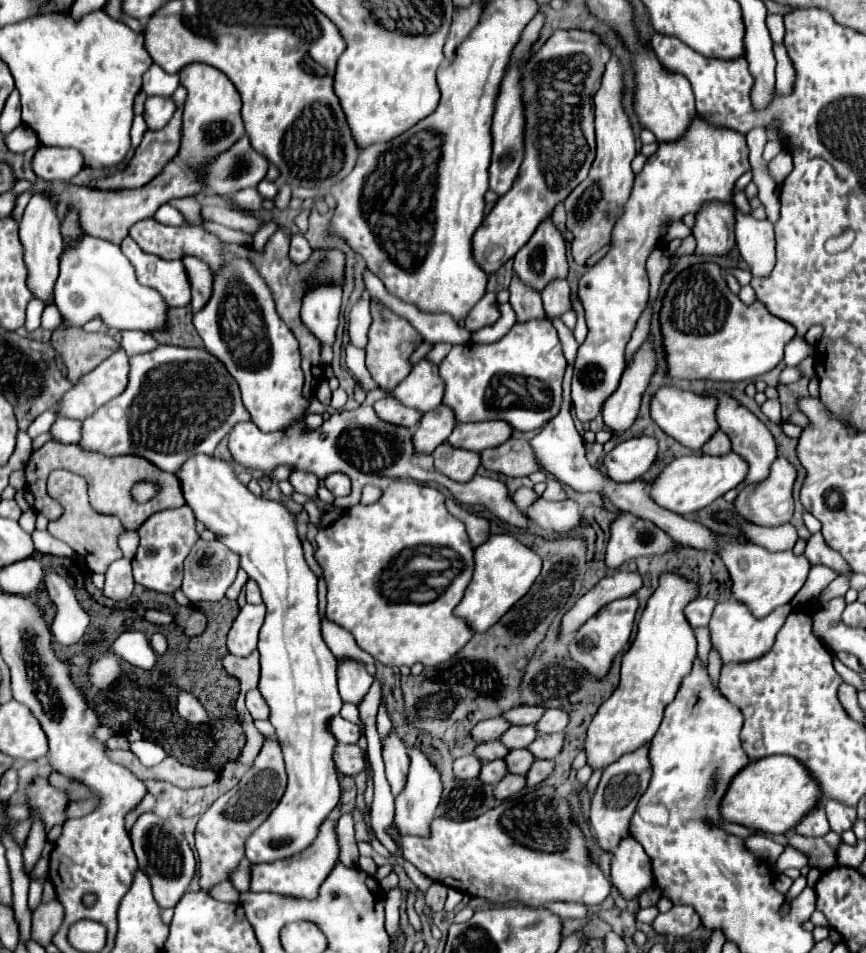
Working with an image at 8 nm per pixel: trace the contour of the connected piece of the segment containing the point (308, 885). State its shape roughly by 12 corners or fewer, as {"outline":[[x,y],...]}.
{"outline":[[326,819],[306,851],[254,865],[250,891],[314,899],[338,863]]}

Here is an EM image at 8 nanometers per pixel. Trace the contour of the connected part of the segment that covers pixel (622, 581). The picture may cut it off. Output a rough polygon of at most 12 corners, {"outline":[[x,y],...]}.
{"outline":[[638,571],[600,579],[564,615],[560,635],[576,633],[606,603],[642,587]]}

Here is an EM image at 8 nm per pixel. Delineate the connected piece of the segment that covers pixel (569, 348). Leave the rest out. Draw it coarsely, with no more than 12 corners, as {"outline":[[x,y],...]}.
{"outline":[[560,318],[552,324],[558,332],[566,361],[573,366],[579,347],[573,332]]}

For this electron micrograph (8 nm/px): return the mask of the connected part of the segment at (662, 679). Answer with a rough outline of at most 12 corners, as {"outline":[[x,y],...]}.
{"outline":[[666,573],[588,727],[594,771],[656,735],[696,657],[696,585]]}

